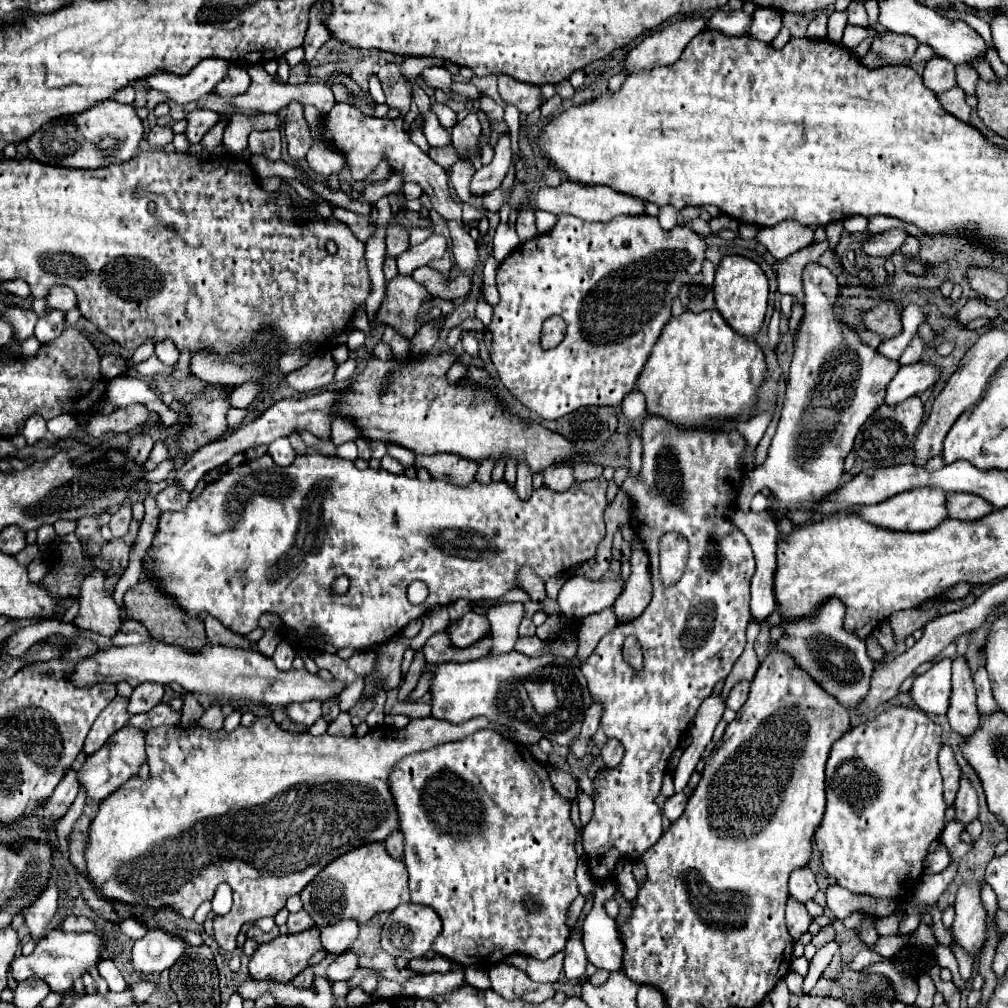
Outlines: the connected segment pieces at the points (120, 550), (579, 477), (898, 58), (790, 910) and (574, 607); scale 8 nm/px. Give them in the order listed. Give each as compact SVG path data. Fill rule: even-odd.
M132 519L130 529L124 537L120 539L110 539L106 547L94 555L92 565L98 567L100 571L110 571L110 573L124 573L128 567L128 553L130 553L130 543L134 541L138 533L138 523Z
M578 461L576 463L576 473L574 479L576 481L586 481L586 479L596 479L602 475L602 467L596 463L588 463L588 461Z
M892 31L876 33L870 45L870 53L890 65L906 65L914 57L916 49L918 41L912 35L896 35Z
M788 897L788 903L786 903L786 925L794 939L798 939L802 933L806 933L808 925L810 925L810 915L808 915L806 907L800 901L796 901L794 897Z
M574 575L562 585L558 607L566 617L578 621L590 613L600 613L602 609L612 607L622 589L624 583L618 577L610 581L592 581L588 577Z

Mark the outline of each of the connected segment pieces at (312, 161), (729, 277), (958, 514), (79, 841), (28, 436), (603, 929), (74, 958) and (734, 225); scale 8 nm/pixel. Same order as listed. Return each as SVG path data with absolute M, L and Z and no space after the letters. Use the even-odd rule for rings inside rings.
M316 141L308 155L306 161L310 165L312 171L316 171L322 177L330 177L330 175L342 175L346 161L340 153L336 153L336 149L328 149L322 141Z
M726 255L716 269L714 295L716 309L736 333L744 337L754 337L760 331L768 305L768 279L758 263L742 255Z
M948 493L946 495L946 511L948 519L974 521L988 515L994 507L988 505L982 497L974 497L970 493Z
M82 815L70 833L70 861L72 865L76 865L82 873L86 873L86 859L84 859L84 851L86 851L86 843L88 843L88 831L90 831L90 817Z
M32 415L26 419L24 427L22 427L22 435L28 443L34 443L38 439L42 439L46 435L46 421L38 415Z
M612 879L598 881L596 885L596 899L590 909L590 913L584 917L584 949L588 955L588 961L594 963L598 969L606 971L616 971L622 969L622 957L624 957L624 947L618 937L614 919L608 917L604 903L614 899L616 885Z
M52 929L48 937L44 937L44 941L36 943L34 951L28 957L20 955L12 961L12 977L16 981L38 977L38 979L44 979L52 991L64 993L64 991L70 991L72 983L80 981L90 967L98 967L104 961L102 953L104 953L104 941L96 933L76 935L76 933L64 933L64 931Z
M722 215L719 218L711 219L708 224L713 232L718 232L721 229L730 229L732 231L737 231L739 229L739 221L728 217L726 215Z

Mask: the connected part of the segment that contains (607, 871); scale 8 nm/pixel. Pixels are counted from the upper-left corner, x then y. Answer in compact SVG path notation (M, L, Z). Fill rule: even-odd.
M650 415L642 423L640 437L644 445L642 469L638 477L628 475L620 489L626 491L628 501L632 503L630 525L634 535L642 541L650 557L652 601L640 617L626 625L616 625L616 629L604 635L592 655L580 665L592 699L604 703L602 729L606 737L618 739L626 749L620 765L616 769L606 769L604 781L596 783L594 817L584 827L584 853L588 855L588 867L594 879L610 877L618 859L638 859L660 839L662 811L654 799L660 793L668 757L680 745L682 735L690 729L700 703L712 693L718 681L728 677L732 665L742 655L746 647L746 625L750 621L750 579L754 573L754 557L748 539L728 517L744 479L742 455L748 447L746 439L734 427L720 431L686 429ZM668 531L676 531L690 541L690 559L674 589L664 589L658 577L658 539ZM628 635L634 635L644 649L642 675L634 675L634 671L624 667L622 643Z

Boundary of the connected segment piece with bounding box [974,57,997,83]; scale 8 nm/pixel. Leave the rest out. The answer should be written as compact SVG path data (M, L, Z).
M982 57L982 59L978 59L974 63L974 69L978 71L979 77L984 81L997 83L996 74L986 58Z

